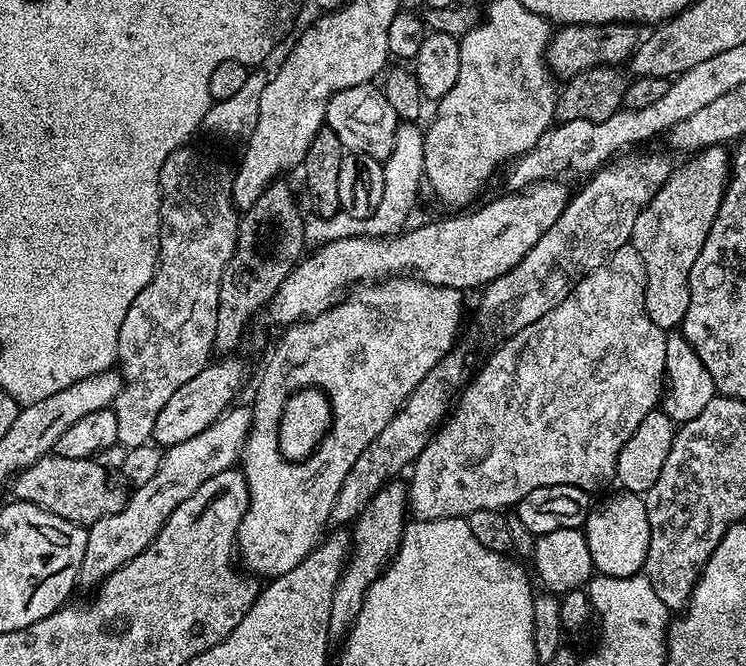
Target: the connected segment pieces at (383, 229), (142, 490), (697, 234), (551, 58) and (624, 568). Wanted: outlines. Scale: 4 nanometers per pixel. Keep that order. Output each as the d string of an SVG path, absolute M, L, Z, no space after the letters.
M400 126L396 129L396 148L387 160L383 161L384 165L384 189L382 190L382 202L378 202L378 210L368 220L356 220L353 216L337 214L332 219L313 218L309 219L304 226L304 235L309 241L312 240L314 245L320 246L331 240L342 240L347 236L379 236L381 238L391 238L400 235L405 231L409 223L408 215L412 212L412 207L416 204L416 195L420 192L420 184L425 183L424 179L424 132L416 129L416 126Z
M233 406L215 420L202 434L194 434L194 438L186 438L186 442L178 442L173 448L161 455L158 472L149 481L137 485L125 499L122 510L116 514L106 514L98 518L98 522L86 528L86 554L82 558L79 583L85 584L89 590L95 589L114 570L118 570L126 562L138 558L150 542L162 530L166 518L202 486L214 474L222 474L239 461L244 450L244 443L252 425L251 407Z
M727 147L702 148L687 160L690 161L681 168L673 167L667 182L640 211L630 241L646 270L644 309L650 322L665 330L679 329L686 318L686 306L690 306L690 270L706 242L710 226L714 226L730 175Z
M565 24L555 29L548 42L548 69L552 71L553 77L566 81L572 76L582 74L582 70L620 66L631 59L645 37L645 29L638 24Z
M616 490L601 501L595 501L589 509L584 533L593 569L599 575L630 577L643 571L649 553L650 524L644 499L639 493Z

